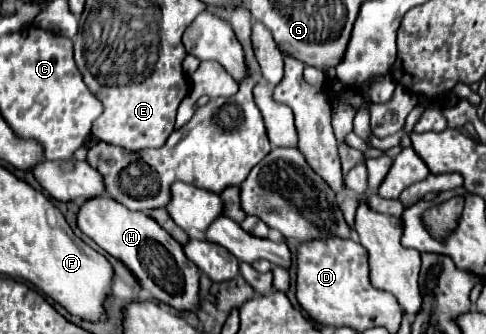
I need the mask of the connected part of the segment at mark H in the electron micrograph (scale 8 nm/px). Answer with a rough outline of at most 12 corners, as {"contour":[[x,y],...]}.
{"contour":[[103,195],[77,227],[143,291],[199,305],[199,269],[151,215]]}

